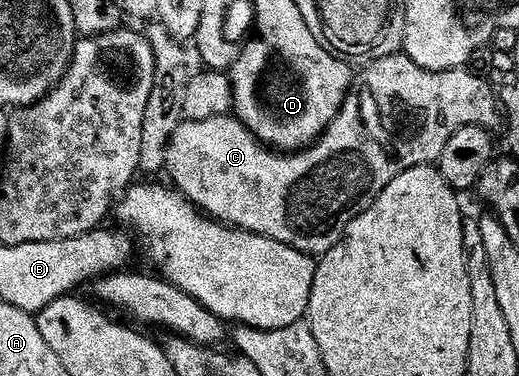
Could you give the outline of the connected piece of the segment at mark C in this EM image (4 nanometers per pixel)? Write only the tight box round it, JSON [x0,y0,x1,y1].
[166,53,501,256]

